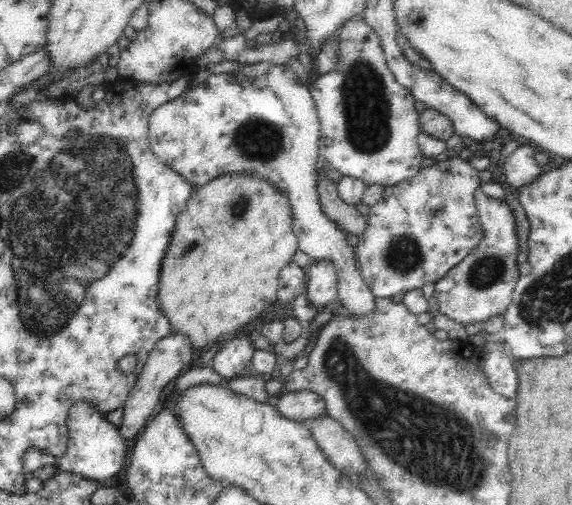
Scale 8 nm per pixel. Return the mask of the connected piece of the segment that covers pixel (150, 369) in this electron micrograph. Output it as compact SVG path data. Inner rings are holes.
M170 332L164 339L155 343L154 349L149 353L142 368L141 376L138 377L136 385L124 403L122 423L118 425L118 430L124 440L138 437L140 429L145 427L167 396L167 388L195 363L192 359L194 348L190 342L186 335Z

